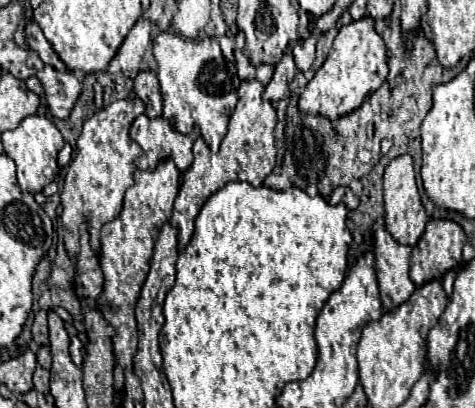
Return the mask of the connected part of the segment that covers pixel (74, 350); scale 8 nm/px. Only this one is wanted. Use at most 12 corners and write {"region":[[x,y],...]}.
{"region":[[73,335],[69,353],[77,367],[82,368],[86,356],[84,344]]}

